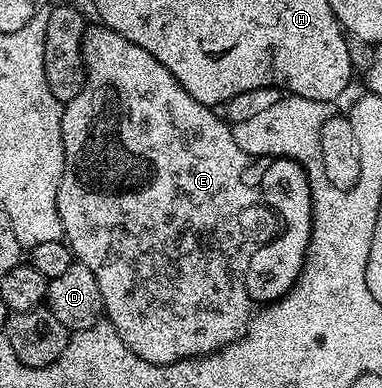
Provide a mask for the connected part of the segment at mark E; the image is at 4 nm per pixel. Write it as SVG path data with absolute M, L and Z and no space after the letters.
M90 25L82 36L82 60L86 66L86 80L82 91L72 97L72 101L64 104L62 109L62 140L64 141L64 173L58 186L58 216L64 242L74 254L75 260L92 269L92 277L96 277L96 285L100 285L100 297L105 318L120 333L124 345L136 353L136 357L144 357L144 361L152 361L156 365L168 365L185 359L199 359L202 355L212 355L221 351L230 343L235 343L246 324L252 318L252 302L244 285L248 261L261 246L272 238L262 226L275 225L273 214L267 213L261 206L259 188L252 182L246 183L242 174L246 171L248 156L236 145L231 124L225 123L213 107L206 107L148 49L140 49L140 45L132 45L120 33L101 25Z

